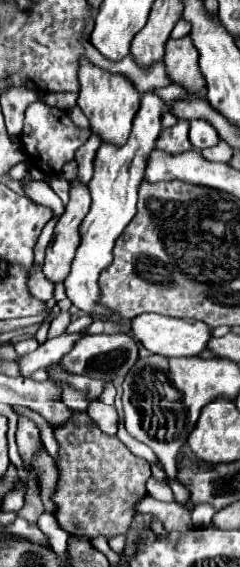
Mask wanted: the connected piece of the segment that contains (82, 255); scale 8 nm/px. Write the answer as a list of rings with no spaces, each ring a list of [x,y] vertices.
[[[154,91],[142,93],[140,109],[134,117],[134,125],[132,125],[126,145],[102,145],[96,151],[94,177],[88,183],[88,189],[92,195],[92,205],[90,205],[88,215],[82,221],[82,229],[80,229],[82,241],[80,241],[80,247],[72,261],[72,271],[64,281],[66,295],[72,301],[72,305],[76,305],[80,311],[92,315],[94,319],[112,315],[108,309],[98,305],[98,293],[100,293],[98,275],[104,267],[110,265],[114,243],[136,213],[136,193],[138,193],[138,185],[144,179],[146,157],[152,153],[152,149],[156,145],[156,139],[162,131],[162,127],[160,127],[162,113],[166,113],[166,111],[170,111],[170,107]]]

